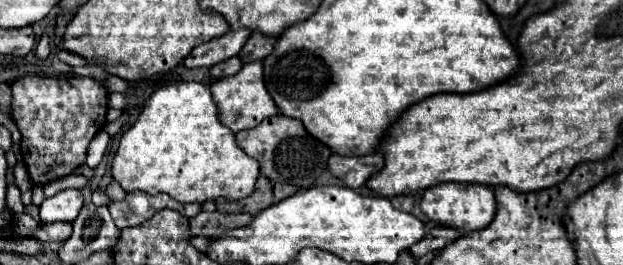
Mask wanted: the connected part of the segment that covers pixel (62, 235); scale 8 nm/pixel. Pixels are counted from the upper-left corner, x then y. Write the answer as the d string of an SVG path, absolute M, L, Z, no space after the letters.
M69 222L41 224L33 236L43 242L65 242L71 236L71 224Z

